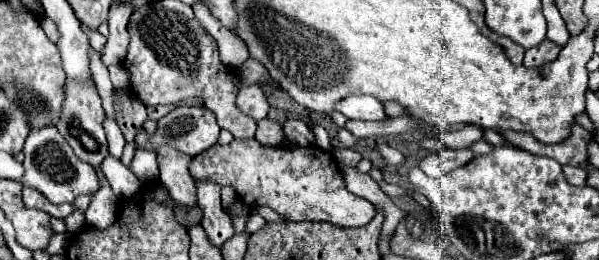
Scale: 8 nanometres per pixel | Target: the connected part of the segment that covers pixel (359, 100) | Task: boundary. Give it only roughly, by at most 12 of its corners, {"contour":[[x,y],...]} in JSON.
{"contour":[[374,96],[344,100],[352,120],[386,120],[384,104]]}

